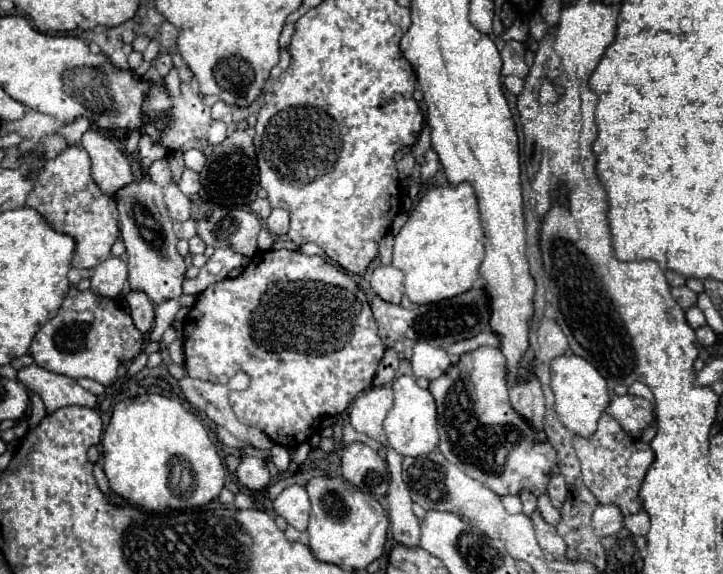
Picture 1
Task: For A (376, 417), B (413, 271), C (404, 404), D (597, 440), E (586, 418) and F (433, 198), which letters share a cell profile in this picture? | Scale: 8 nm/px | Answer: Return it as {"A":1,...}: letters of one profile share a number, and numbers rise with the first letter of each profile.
{"A":1,"B":2,"C":3,"D":4,"E":5,"F":2}

